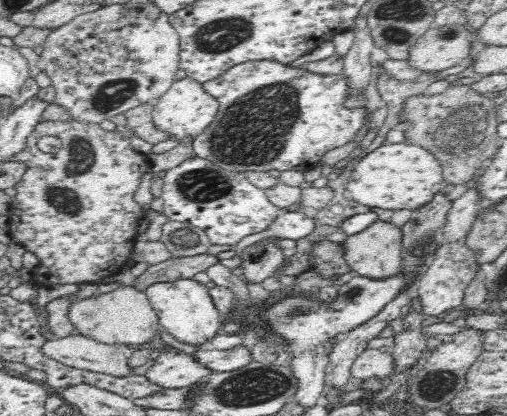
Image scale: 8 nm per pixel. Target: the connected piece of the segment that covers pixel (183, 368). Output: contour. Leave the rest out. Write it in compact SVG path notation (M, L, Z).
M167 349L155 359L155 363L146 371L146 377L153 383L163 387L163 389L186 388L199 383L205 377L208 377L211 372L205 368L192 354L186 354L178 350Z

